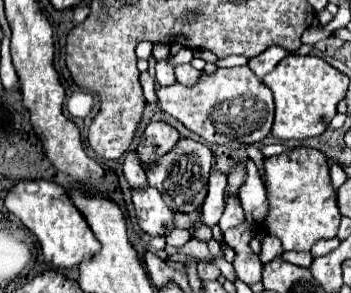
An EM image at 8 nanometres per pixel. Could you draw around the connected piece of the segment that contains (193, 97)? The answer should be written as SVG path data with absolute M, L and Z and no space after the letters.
M248 66L222 68L214 74L202 72L194 86L184 86L180 82L160 86L156 96L164 112L180 120L190 132L202 136L210 144L256 144L272 130L274 98L266 84L262 84Z

